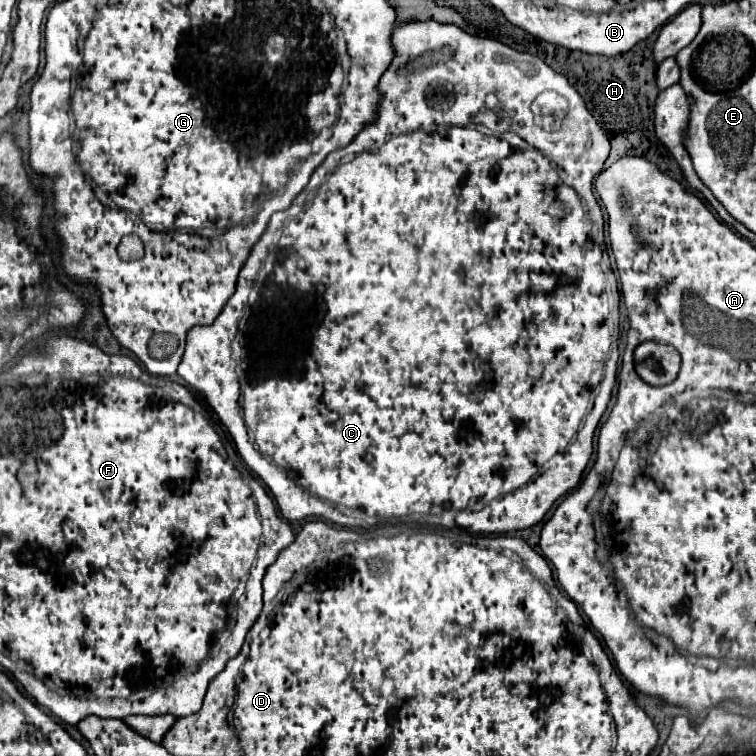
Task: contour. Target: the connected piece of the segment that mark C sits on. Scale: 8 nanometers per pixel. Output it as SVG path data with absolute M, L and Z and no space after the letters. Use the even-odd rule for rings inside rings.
M410 21L398 25L390 35L390 43L394 59L378 83L382 97L376 119L364 125L348 147L338 151L340 163L336 163L330 173L314 173L292 205L274 213L286 223L278 225L276 221L270 221L240 271L236 293L224 305L216 321L208 327L192 327L192 331L188 331L178 375L228 427L240 457L268 485L288 521L318 517L340 527L373 528L375 519L412 515L413 523L417 525L460 525L472 533L508 533L528 529L542 521L556 499L578 485L592 455L594 429L608 407L610 391L617 380L619 281L604 245L603 213L592 195L592 181L608 159L610 139L590 115L584 99L568 79L530 53L518 53L496 39L470 35L456 25L444 25L438 21ZM486 223L492 223L494 227L492 237L488 237L490 229L486 229ZM268 253L274 261L270 283L284 285L268 285ZM239 321L240 343L244 351L242 365L246 365L244 377L239 377L240 383L234 371L240 363L234 363L230 351L230 341L237 333ZM300 331L310 335L310 347L304 343Z

